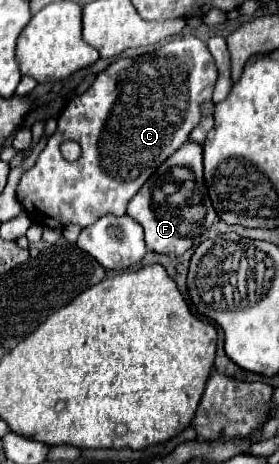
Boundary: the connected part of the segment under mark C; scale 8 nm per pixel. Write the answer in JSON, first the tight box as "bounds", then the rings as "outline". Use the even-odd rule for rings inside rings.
{"bounds":[17,35,217,229],"outline":[[[183,35],[153,53],[139,57],[123,57],[111,63],[97,75],[95,83],[83,93],[71,99],[71,127],[59,125],[55,135],[41,151],[35,165],[23,173],[17,185],[17,199],[25,207],[27,215],[45,227],[63,229],[71,223],[89,227],[103,215],[125,215],[129,199],[143,187],[143,183],[155,173],[155,169],[169,159],[181,145],[187,143],[189,133],[201,121],[199,105],[211,99],[217,81],[217,65],[207,49],[207,43],[195,35]],[[65,139],[73,139],[81,145],[83,153],[77,161],[63,159],[59,145]]]}

